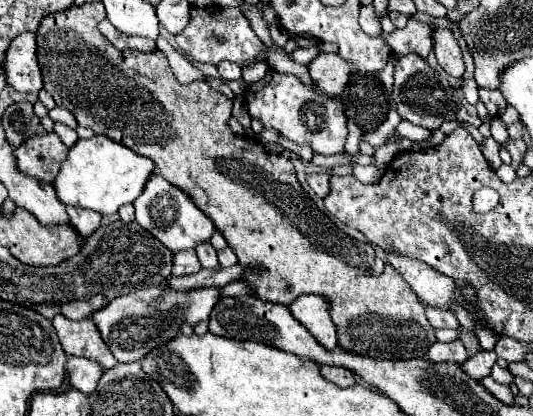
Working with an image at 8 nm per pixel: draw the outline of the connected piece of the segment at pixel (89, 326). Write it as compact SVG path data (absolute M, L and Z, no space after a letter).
M56 315L52 319L52 325L58 333L58 339L62 343L62 349L66 355L86 357L102 365L102 369L112 369L116 365L114 355L102 341L96 325L90 319L82 321L70 321L68 317Z

